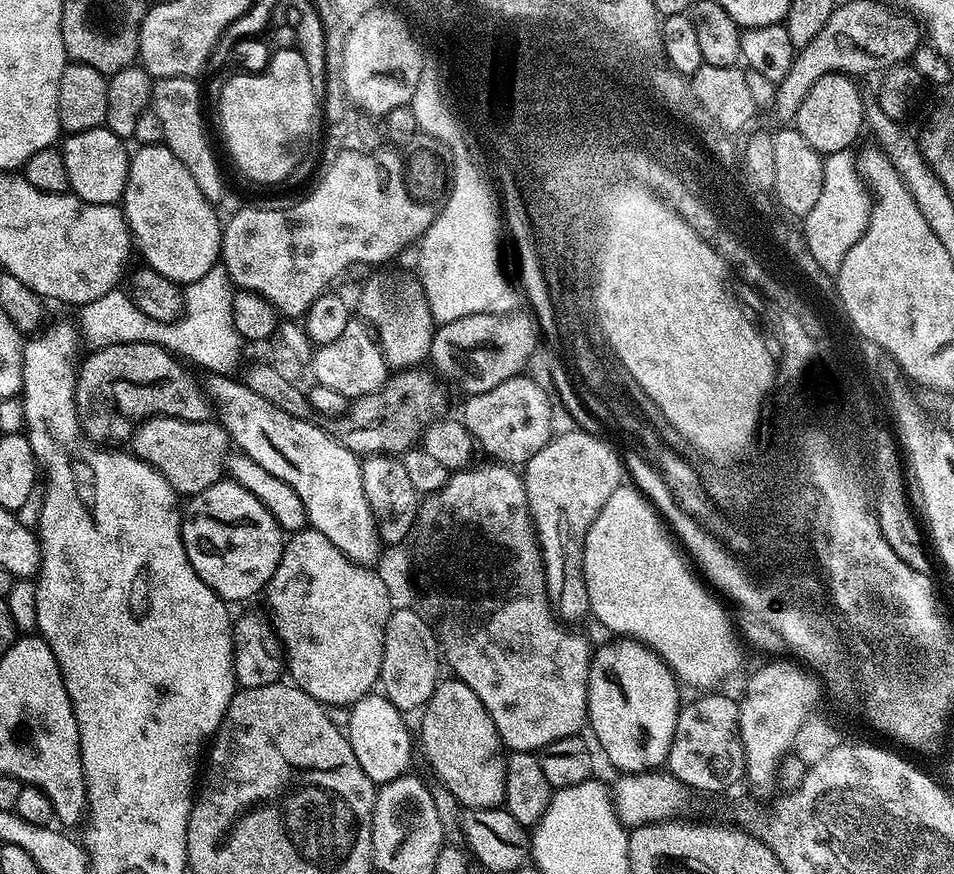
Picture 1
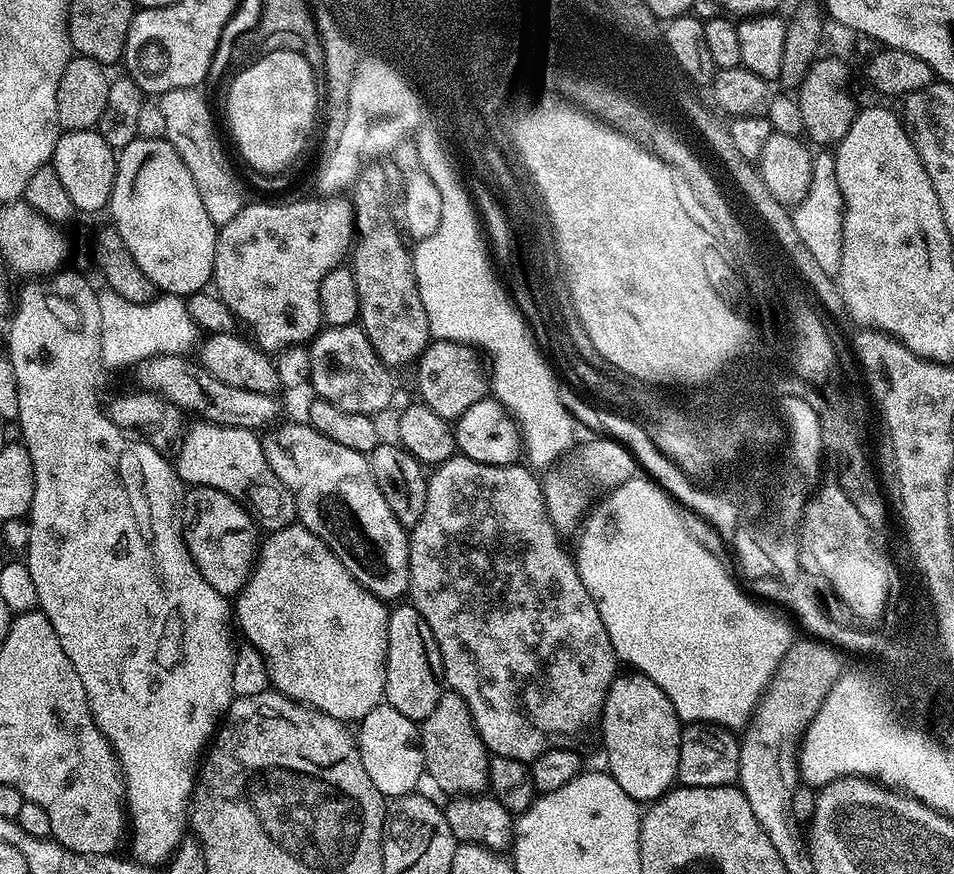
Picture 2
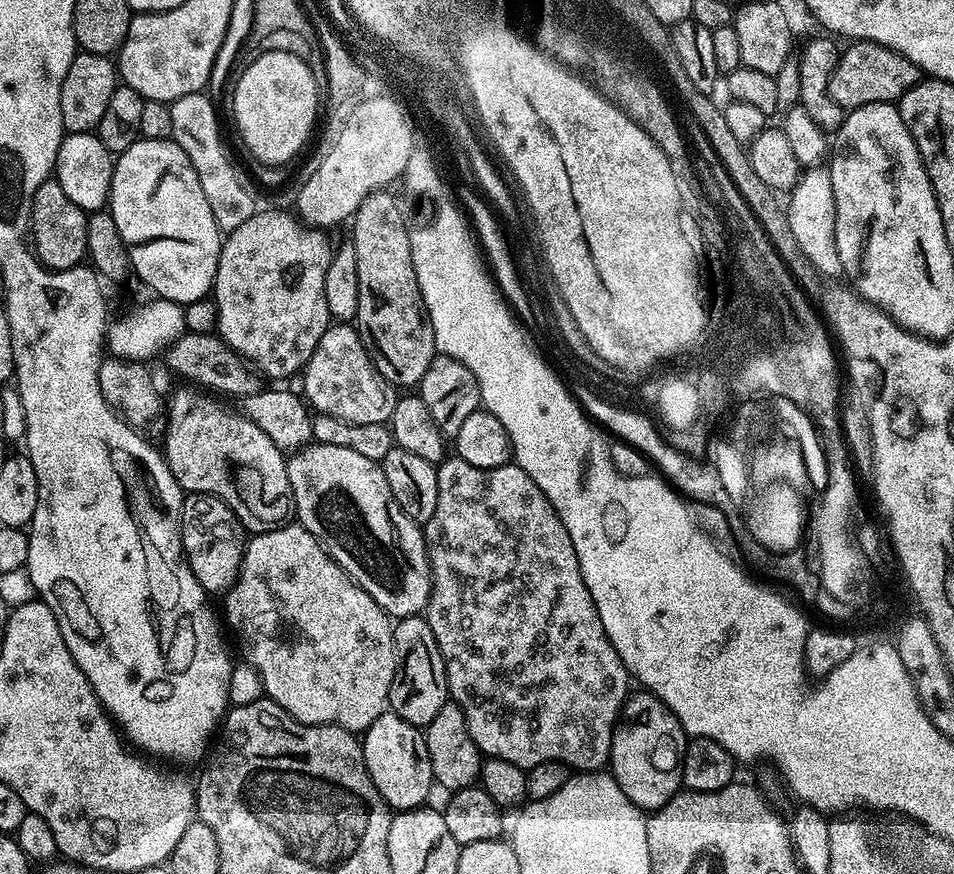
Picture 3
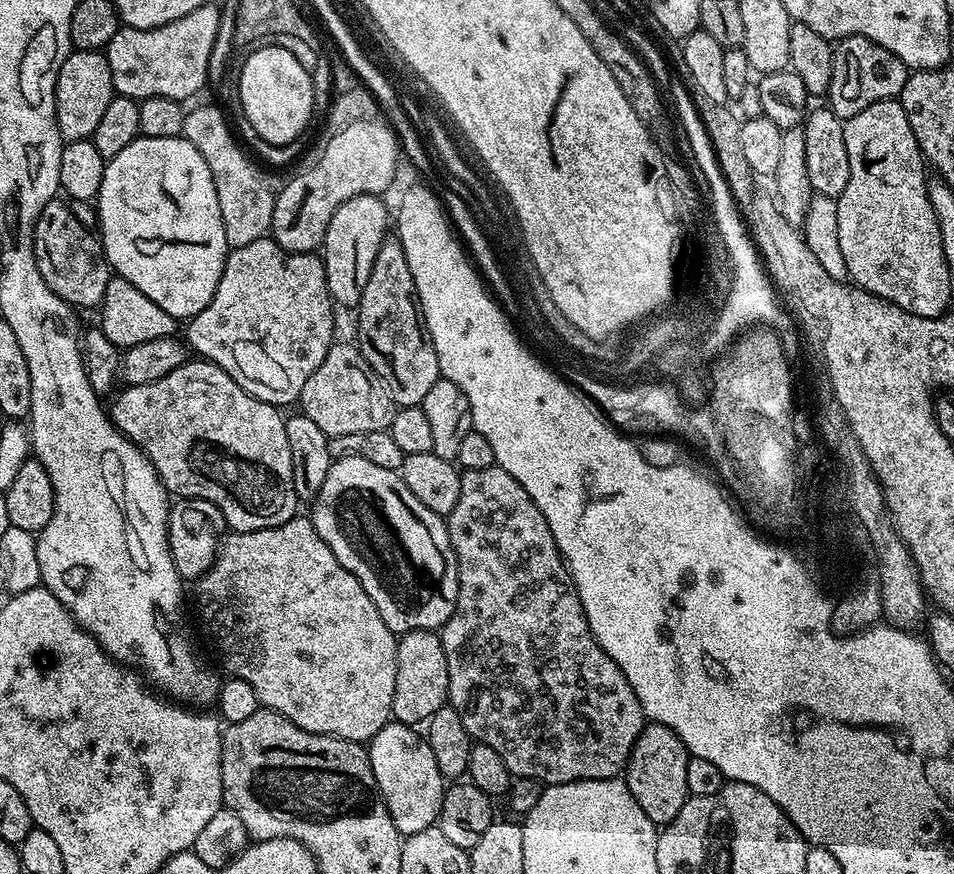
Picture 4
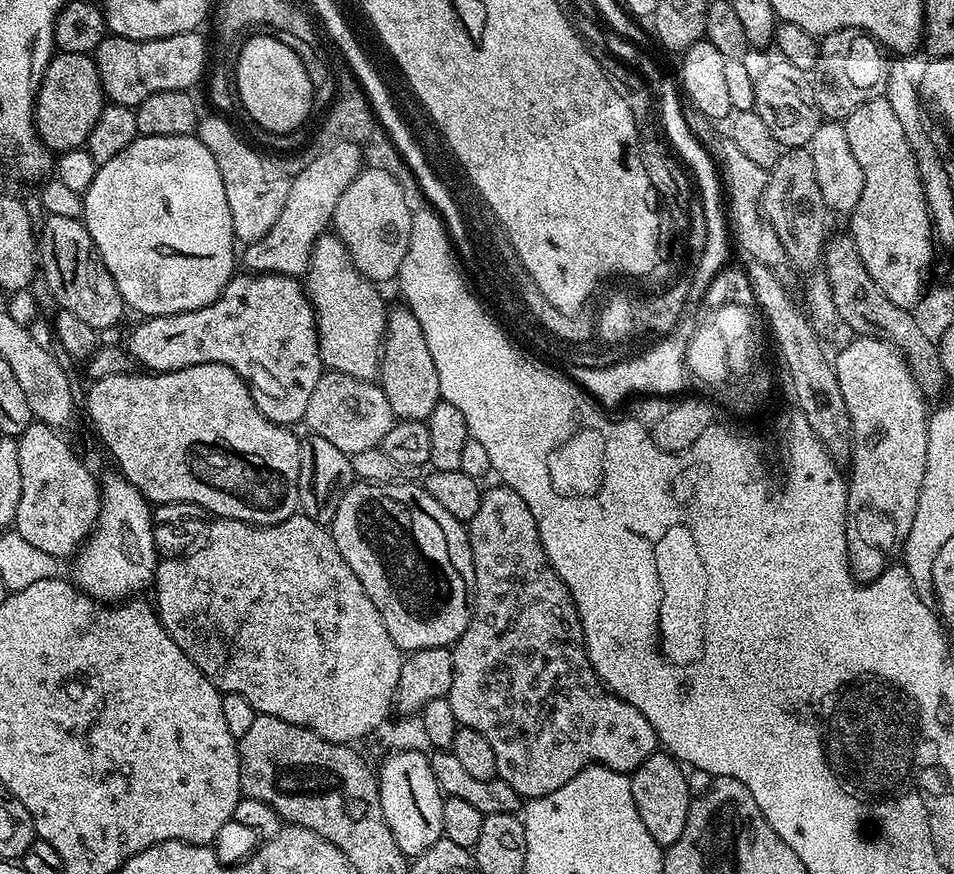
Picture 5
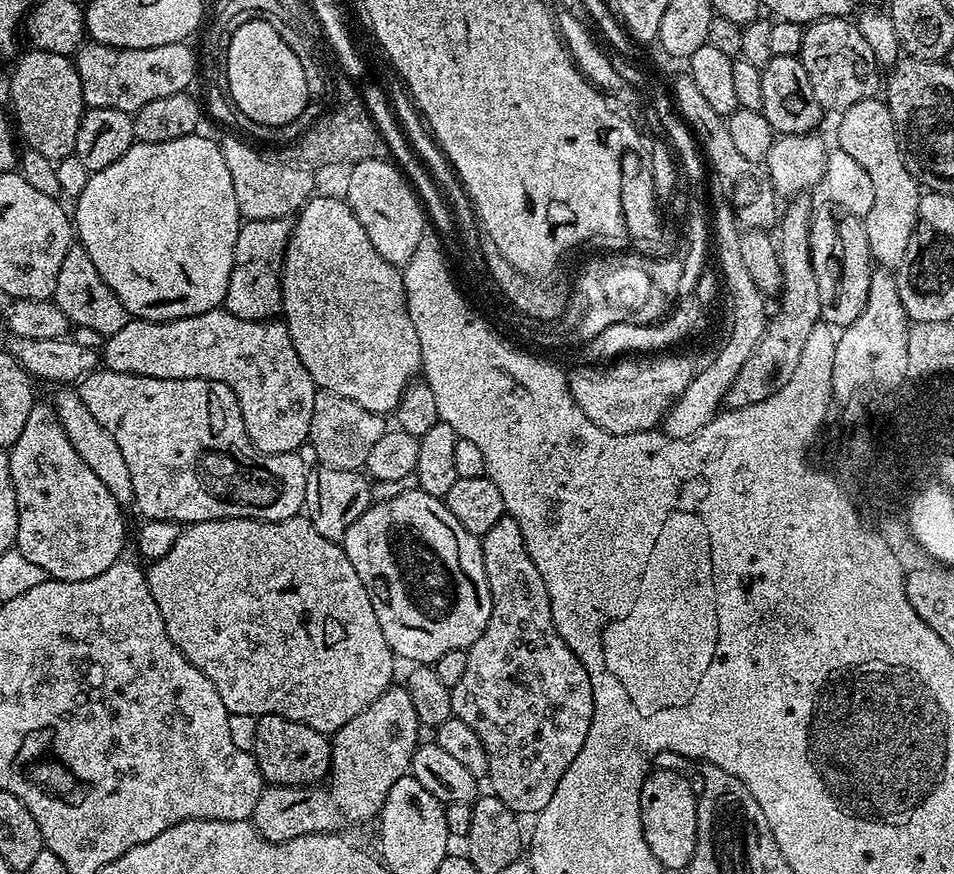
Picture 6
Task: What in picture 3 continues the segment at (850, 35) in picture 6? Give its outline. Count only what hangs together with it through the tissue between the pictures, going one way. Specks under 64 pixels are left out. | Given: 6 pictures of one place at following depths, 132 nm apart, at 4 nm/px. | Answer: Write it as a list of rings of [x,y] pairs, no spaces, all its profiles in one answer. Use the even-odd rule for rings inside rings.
[[[857,40],[849,43],[841,51],[840,61],[836,63],[834,74],[830,78],[830,94],[834,102],[845,110],[858,106],[870,106],[870,102],[886,102],[891,104],[899,101],[906,90],[917,84],[922,73],[914,62],[910,62],[901,52],[875,44],[872,40]]]

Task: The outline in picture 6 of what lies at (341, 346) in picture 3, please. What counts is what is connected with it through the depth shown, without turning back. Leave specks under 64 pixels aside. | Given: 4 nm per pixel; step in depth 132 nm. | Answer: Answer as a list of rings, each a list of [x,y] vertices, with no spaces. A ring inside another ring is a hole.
[[[317,391],[314,398],[314,414],[310,418],[308,444],[316,451],[321,465],[326,468],[350,470],[363,469],[370,458],[370,450],[378,438],[386,431],[385,417],[378,412],[371,412],[350,398],[342,398],[333,392]]]

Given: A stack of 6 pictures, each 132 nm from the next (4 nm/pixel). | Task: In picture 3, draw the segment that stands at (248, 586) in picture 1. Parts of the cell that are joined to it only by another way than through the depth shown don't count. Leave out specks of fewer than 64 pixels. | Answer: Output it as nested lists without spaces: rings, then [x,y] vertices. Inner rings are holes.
[[[185,495],[184,509],[180,512],[180,537],[184,557],[188,560],[194,578],[198,578],[205,592],[227,592],[240,573],[246,543],[246,530],[230,510],[230,506],[226,506],[226,502],[216,496]]]

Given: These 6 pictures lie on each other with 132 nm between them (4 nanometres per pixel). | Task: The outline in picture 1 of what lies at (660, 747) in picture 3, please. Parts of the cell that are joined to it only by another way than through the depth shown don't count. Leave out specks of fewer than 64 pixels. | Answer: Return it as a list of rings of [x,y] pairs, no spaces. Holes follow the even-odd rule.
[[[612,638],[609,644],[604,644],[600,649],[593,651],[590,656],[588,665],[588,719],[587,727],[592,727],[592,732],[596,735],[596,740],[600,743],[600,748],[604,751],[604,756],[616,768],[621,768],[619,771],[624,774],[634,772],[650,772],[659,769],[661,765],[668,759],[668,751],[670,750],[670,742],[674,738],[674,726],[678,722],[678,714],[682,707],[682,699],[680,700],[681,689],[678,687],[677,677],[674,675],[671,668],[652,651],[646,644],[633,638]]]

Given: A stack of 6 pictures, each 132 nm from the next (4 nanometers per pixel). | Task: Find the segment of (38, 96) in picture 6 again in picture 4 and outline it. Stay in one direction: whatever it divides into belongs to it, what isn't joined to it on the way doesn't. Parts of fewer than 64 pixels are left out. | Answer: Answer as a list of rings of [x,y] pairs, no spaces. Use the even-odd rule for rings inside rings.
[[[73,50],[62,62],[56,79],[56,121],[65,141],[91,140],[106,106],[110,106],[116,87],[110,74],[110,62],[103,51]]]

